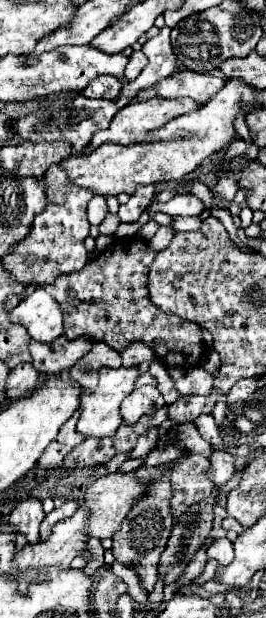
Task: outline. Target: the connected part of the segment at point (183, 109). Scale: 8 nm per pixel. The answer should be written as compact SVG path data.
M153 97L153 99L147 99L147 101L139 101L139 103L131 103L123 109L119 109L119 113L113 117L109 129L105 131L99 131L93 135L93 141L89 143L89 147L85 147L83 153L89 153L93 149L97 149L99 145L103 143L121 143L121 145L133 145L135 141L149 141L151 139L151 133L157 131L157 127L163 127L167 125L173 117L179 117L179 115L185 115L193 109L197 109L197 101L189 99L189 97L183 97L183 99L159 99L159 97Z

